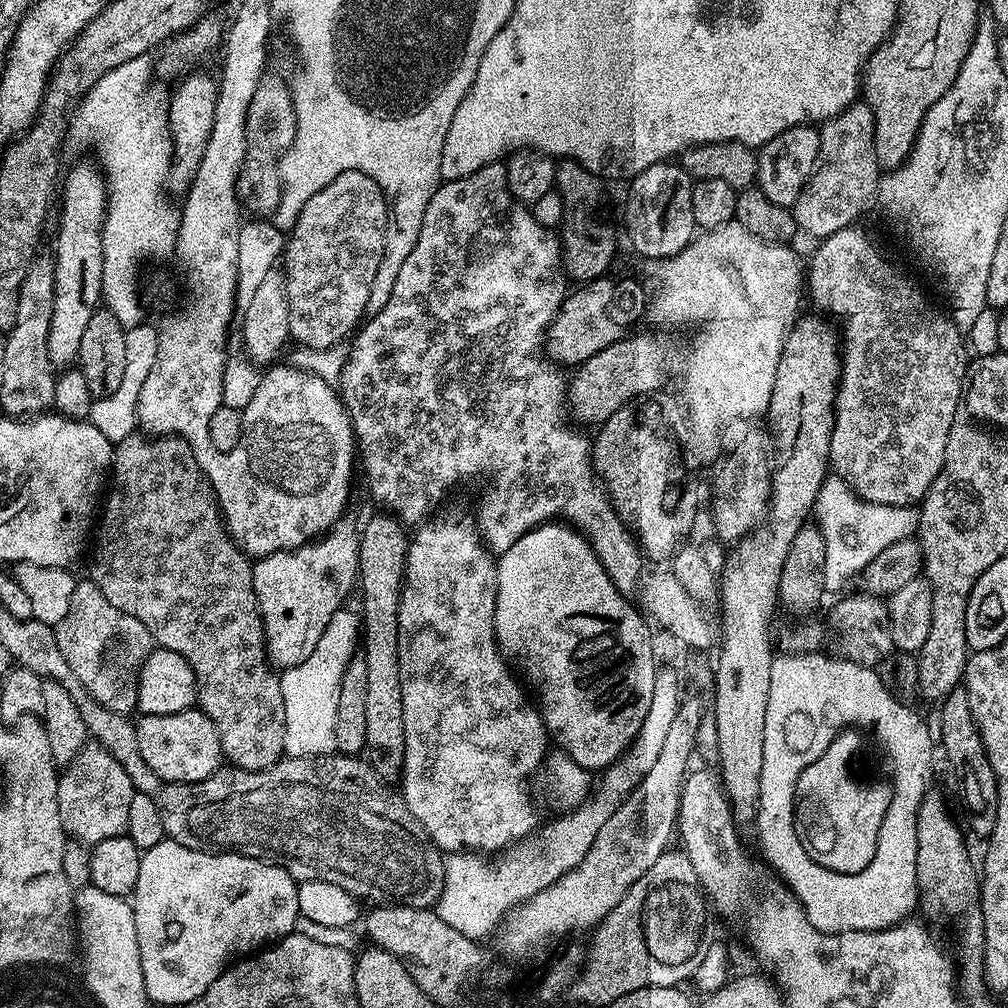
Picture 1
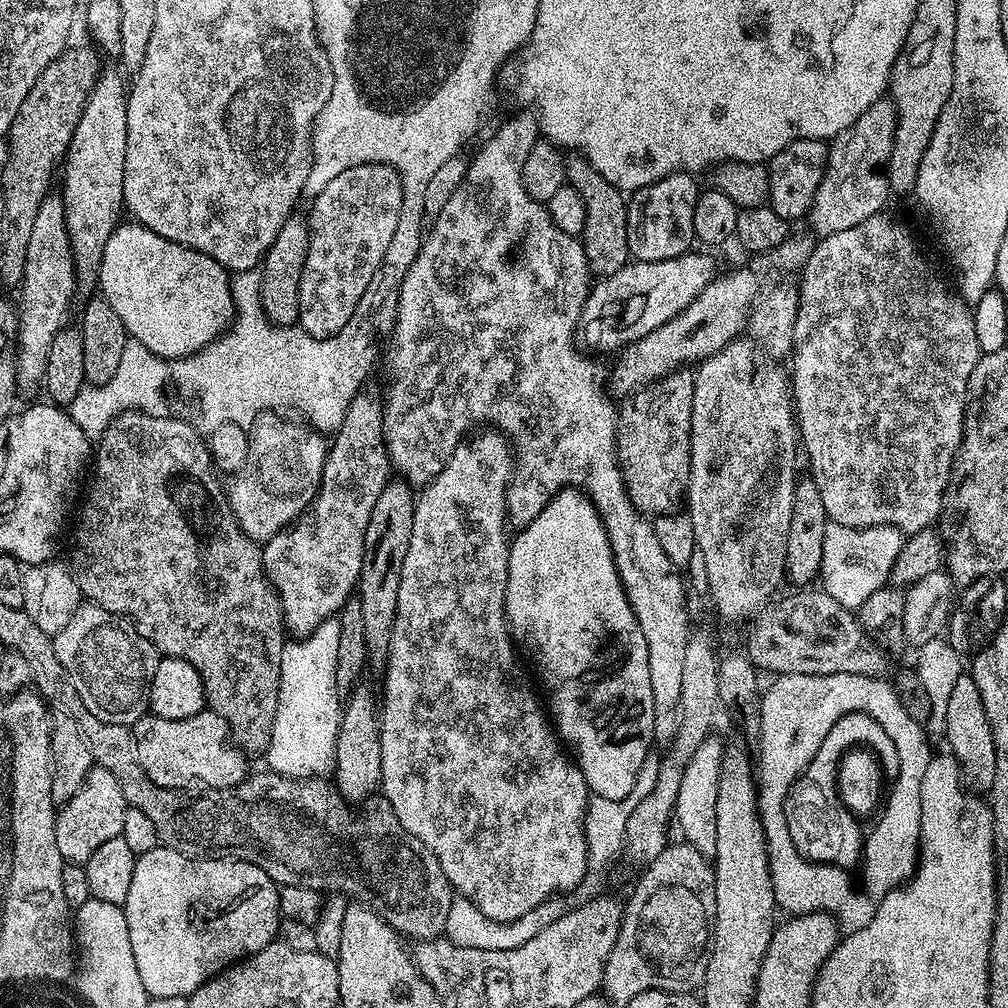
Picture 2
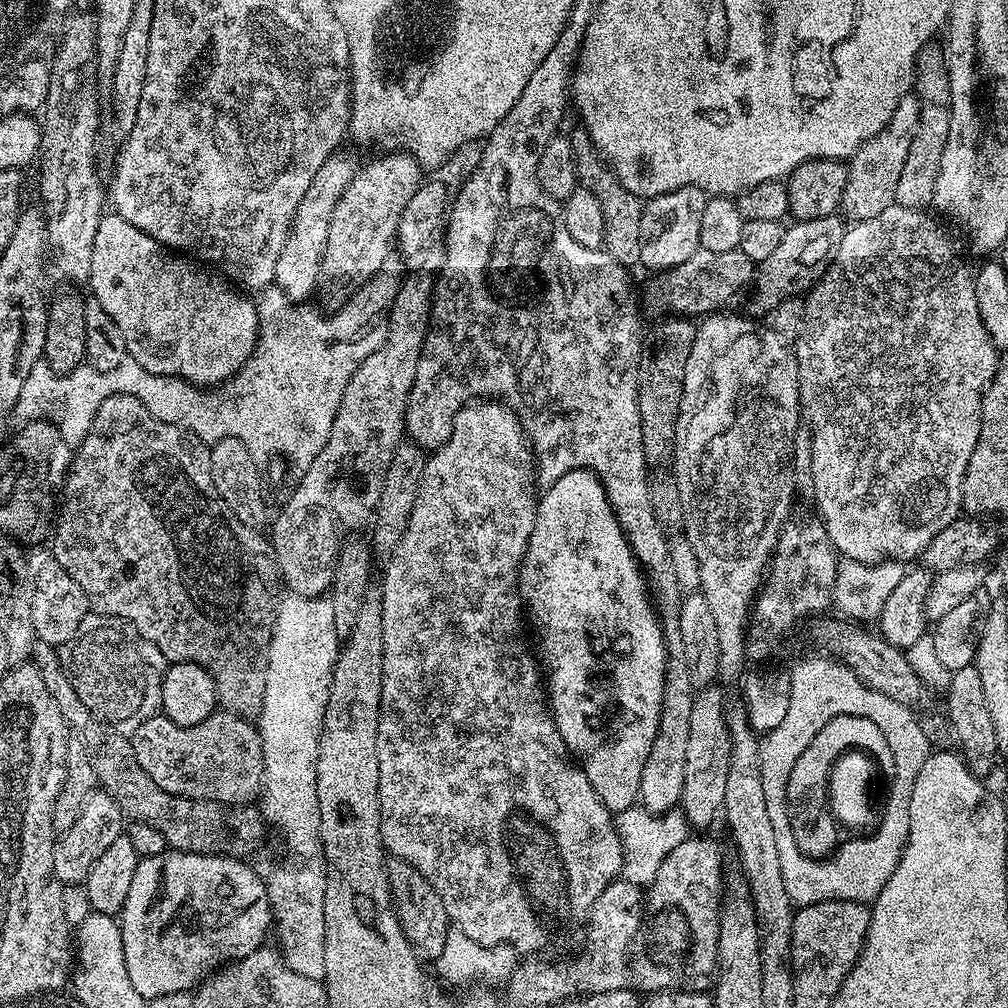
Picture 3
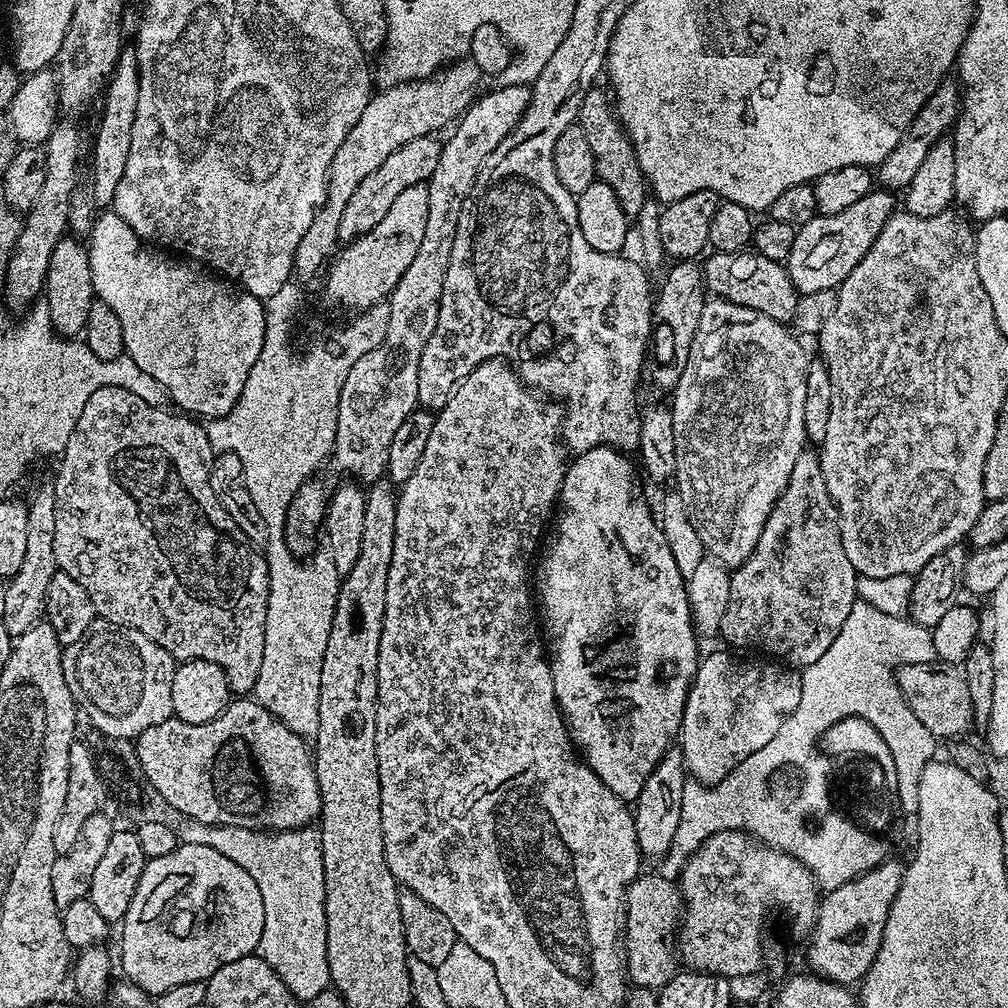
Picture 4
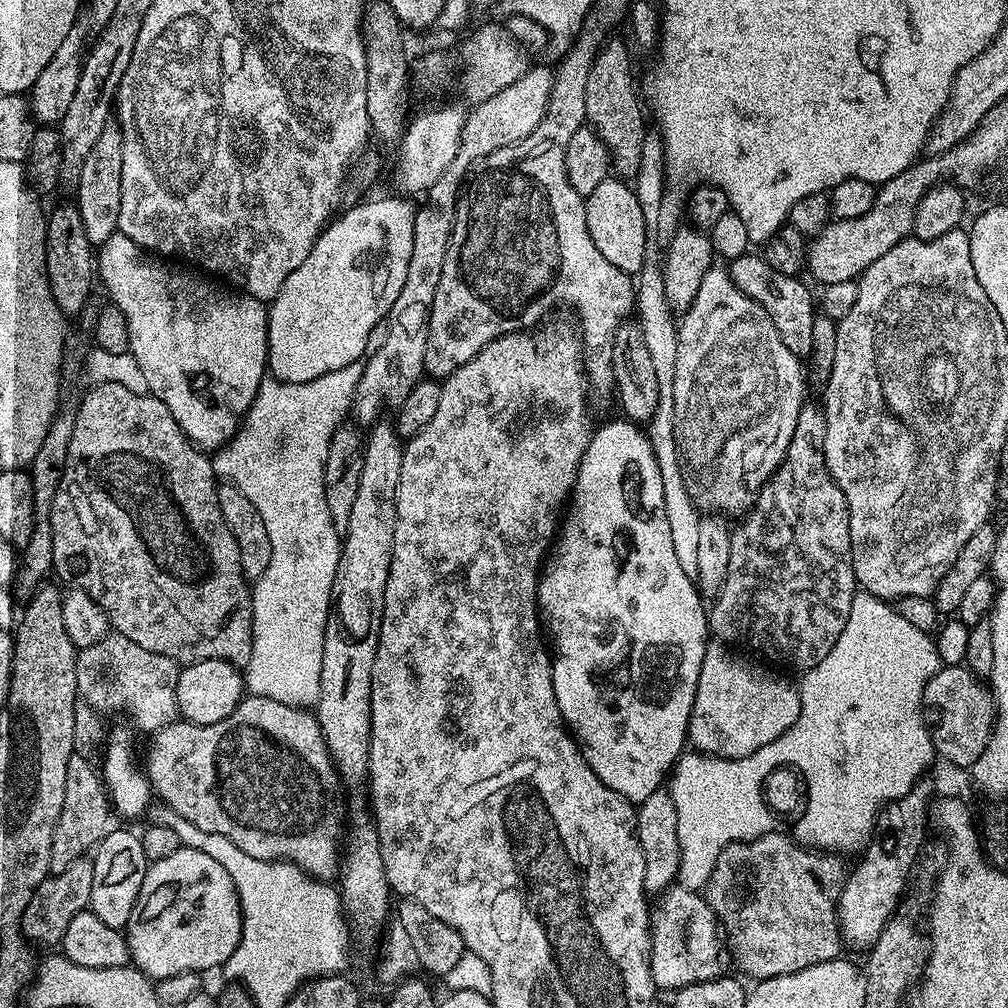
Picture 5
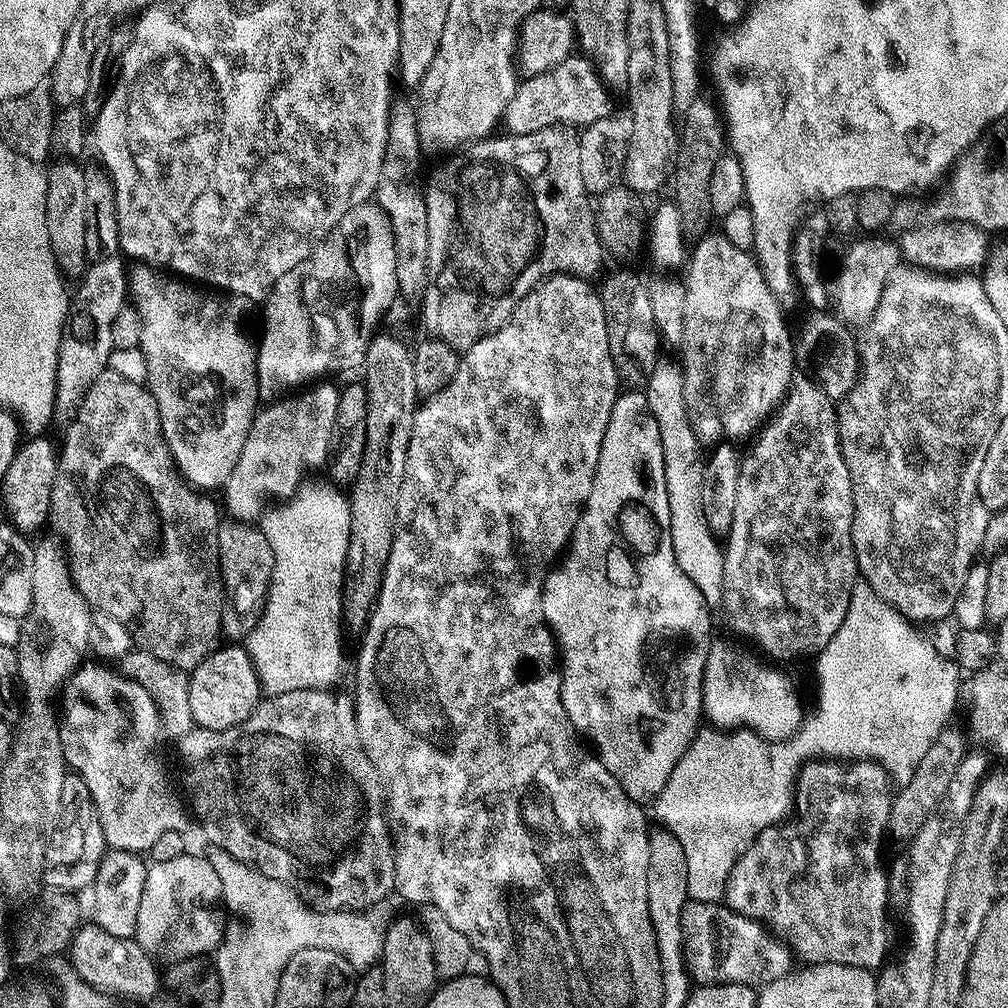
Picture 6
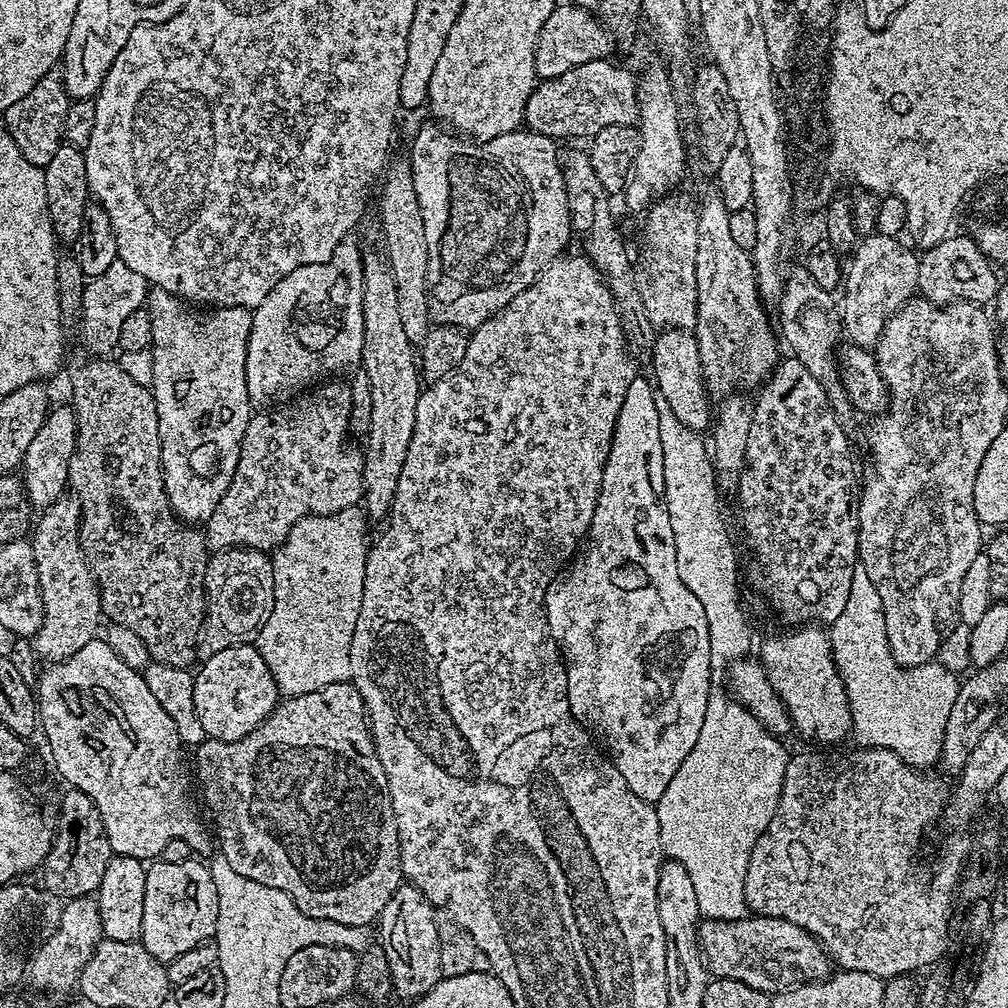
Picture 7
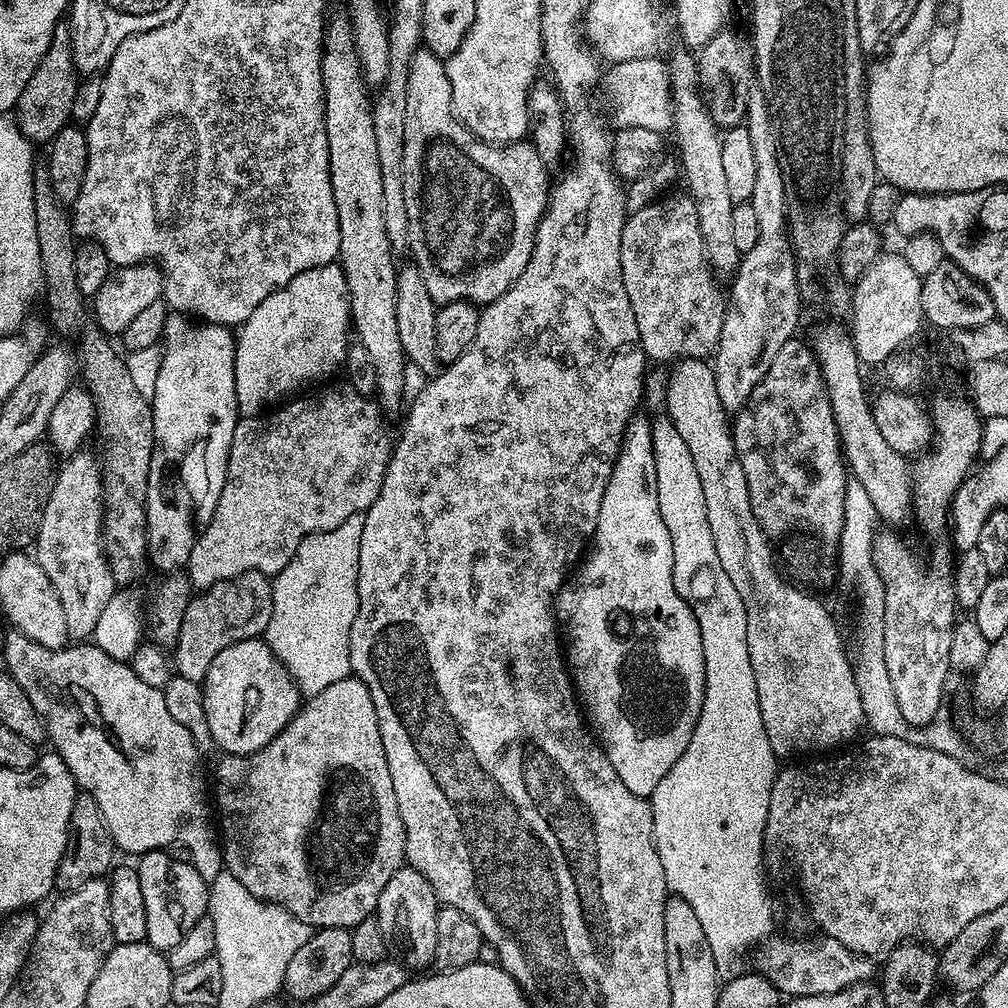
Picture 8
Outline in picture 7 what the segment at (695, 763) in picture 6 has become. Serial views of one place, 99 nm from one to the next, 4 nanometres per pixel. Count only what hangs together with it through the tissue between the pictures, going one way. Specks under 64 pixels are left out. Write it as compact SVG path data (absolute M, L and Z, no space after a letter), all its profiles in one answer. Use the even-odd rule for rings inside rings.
M862 570L856 571L850 582L850 592L842 614L830 625L832 660L842 682L850 714L851 735L855 743L865 748L888 748L911 768L928 770L939 761L942 734L950 719L950 706L958 698L960 680L952 672L965 673L970 666L970 626L956 623L941 641L936 662L919 664L914 669L916 684L909 673L897 664L888 649L884 607L874 582ZM709 691L706 718L702 722L702 731L698 733L698 742L694 742L694 750L690 750L690 754L686 754L686 762L682 762L682 766L678 766L674 778L670 778L670 786L666 786L666 794L662 794L662 798L655 803L663 855L667 859L678 861L686 870L690 883L694 886L694 895L698 898L698 910L701 917L710 920L742 920L749 915L748 903L744 900L744 879L746 878L746 866L750 862L750 850L754 850L754 842L758 842L758 838L766 830L770 818L774 816L774 810L780 801L784 771L788 765L790 755L789 749L784 749L776 740L779 739L775 735L769 734L756 721L754 714L742 707L736 700L733 700L727 691Z

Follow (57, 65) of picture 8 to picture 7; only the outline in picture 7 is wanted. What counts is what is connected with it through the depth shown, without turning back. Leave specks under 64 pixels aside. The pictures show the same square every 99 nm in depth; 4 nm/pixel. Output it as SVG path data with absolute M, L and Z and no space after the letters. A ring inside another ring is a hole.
M53 70L40 79L38 86L34 86L34 90L26 94L26 98L18 98L18 102L14 102L10 110L2 113L2 123L8 127L10 138L14 138L26 162L43 169L57 153L64 138L64 123L69 103L64 77L59 71Z

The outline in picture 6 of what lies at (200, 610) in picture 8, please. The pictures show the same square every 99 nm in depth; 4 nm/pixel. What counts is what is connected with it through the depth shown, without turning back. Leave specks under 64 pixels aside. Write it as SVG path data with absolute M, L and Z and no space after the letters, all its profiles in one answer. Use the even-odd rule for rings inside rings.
M240 518L221 519L216 537L220 551L220 580L224 583L224 594L230 605L230 614L224 617L225 631L227 635L244 638L258 622L264 609L264 602L268 599L268 587L272 581L272 571L274 570L274 550L270 550L270 542L266 538L266 534L260 531L255 523L245 522Z

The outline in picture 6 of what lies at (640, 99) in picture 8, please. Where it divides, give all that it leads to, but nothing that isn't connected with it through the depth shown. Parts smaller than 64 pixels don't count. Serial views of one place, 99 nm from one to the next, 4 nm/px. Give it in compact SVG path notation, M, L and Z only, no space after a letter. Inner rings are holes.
M571 54L561 64L528 79L521 79L516 92L505 106L502 124L509 133L525 136L535 132L543 133L544 128L555 124L577 124L583 126L598 118L609 115L608 96L605 85L601 84L596 69L583 54Z

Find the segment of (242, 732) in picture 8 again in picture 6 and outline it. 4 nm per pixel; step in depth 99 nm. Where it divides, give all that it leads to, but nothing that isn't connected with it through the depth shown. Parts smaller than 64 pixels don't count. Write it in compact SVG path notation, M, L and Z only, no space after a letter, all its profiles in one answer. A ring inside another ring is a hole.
M221 646L206 657L188 678L190 714L195 727L226 730L247 718L262 699L262 689L256 678L247 647Z

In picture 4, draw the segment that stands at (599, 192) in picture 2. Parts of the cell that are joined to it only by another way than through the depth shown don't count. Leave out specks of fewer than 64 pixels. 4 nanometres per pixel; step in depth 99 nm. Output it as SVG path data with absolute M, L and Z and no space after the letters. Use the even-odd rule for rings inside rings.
M599 90L588 92L576 119L582 134L586 136L587 145L590 146L590 154L594 156L596 179L606 182L606 186L614 190L620 203L620 211L625 217L636 218L646 201L646 181L640 163L636 160L636 152L624 133L624 127L620 125L620 119L616 117L613 101L609 97L607 100Z

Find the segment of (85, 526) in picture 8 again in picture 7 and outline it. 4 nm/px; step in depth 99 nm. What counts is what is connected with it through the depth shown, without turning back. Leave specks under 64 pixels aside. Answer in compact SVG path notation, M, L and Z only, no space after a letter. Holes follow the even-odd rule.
M61 498L43 509L35 521L30 543L44 611L42 626L30 644L43 662L65 660L70 654L78 654L86 642L97 639L96 627L102 621L100 591L80 545L80 503L75 498Z

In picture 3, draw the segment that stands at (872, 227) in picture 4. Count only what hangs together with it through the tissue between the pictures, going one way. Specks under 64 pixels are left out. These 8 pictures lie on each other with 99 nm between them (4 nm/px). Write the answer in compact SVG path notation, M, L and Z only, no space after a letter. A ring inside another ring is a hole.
M836 214L789 223L782 234L781 244L770 253L770 258L766 258L757 267L754 287L750 292L752 301L749 302L747 311L753 317L764 318L771 308L778 307L783 300L788 300L791 296L803 297L811 292L831 264L836 247L844 237L845 227L845 221Z

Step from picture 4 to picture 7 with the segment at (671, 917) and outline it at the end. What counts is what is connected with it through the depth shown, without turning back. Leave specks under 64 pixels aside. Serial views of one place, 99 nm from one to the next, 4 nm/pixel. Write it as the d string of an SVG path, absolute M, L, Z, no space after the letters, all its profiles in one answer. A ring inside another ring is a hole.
M755 914L742 920L704 918L696 930L696 945L709 977L746 982L746 986L769 994L784 992L800 984L815 984L830 975L828 954L821 944L809 932L782 918Z

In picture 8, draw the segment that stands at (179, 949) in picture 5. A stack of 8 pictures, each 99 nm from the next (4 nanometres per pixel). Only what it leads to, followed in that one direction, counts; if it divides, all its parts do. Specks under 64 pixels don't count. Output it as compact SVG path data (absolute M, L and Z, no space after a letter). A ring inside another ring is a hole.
M167 851L145 852L139 860L140 864L135 865L135 870L142 882L142 898L146 898L147 943L166 954L182 942L194 922L206 915L210 884L200 877L191 863L178 862Z

